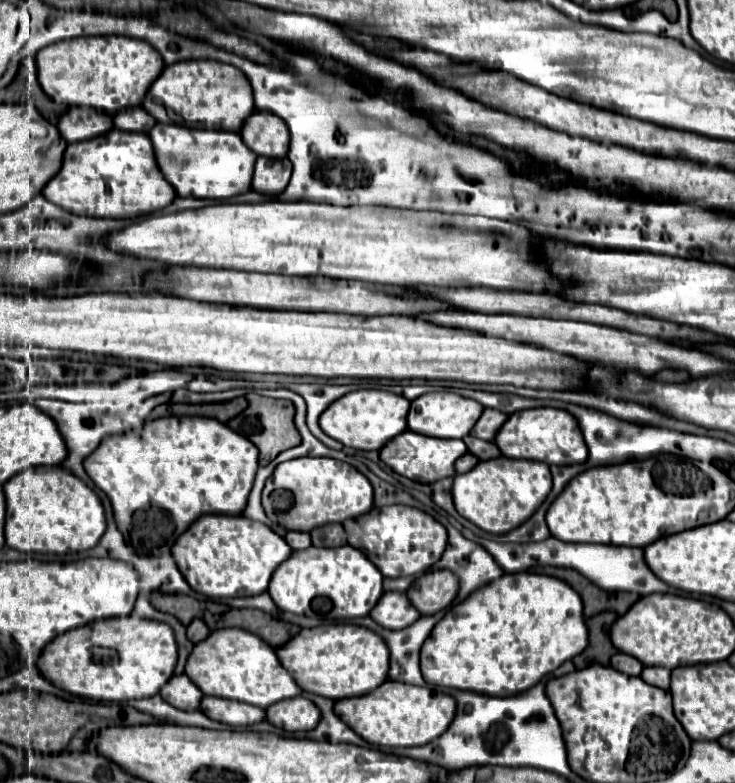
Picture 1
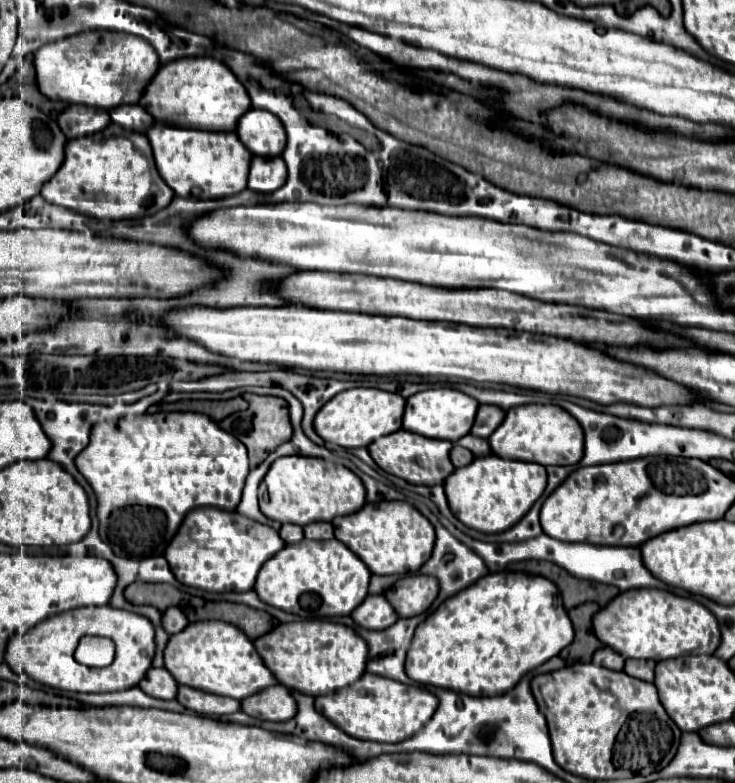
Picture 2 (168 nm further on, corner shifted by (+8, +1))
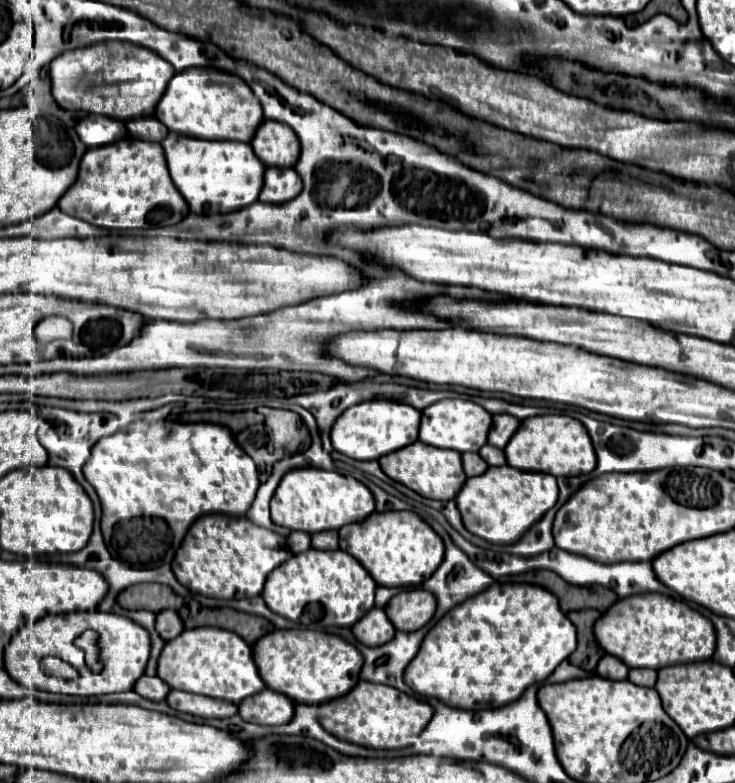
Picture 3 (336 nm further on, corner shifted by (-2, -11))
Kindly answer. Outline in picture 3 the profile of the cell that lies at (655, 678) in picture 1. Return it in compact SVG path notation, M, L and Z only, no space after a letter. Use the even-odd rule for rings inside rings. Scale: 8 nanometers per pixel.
M630 669L628 681L632 681L634 685L642 685L642 687L654 687L656 671L652 671L652 669Z

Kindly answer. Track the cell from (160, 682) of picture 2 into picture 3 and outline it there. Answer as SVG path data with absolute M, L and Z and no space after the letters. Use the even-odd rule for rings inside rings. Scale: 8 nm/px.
M140 677L134 687L138 695L152 699L152 701L164 701L164 697L168 695L168 689L170 687L160 677Z

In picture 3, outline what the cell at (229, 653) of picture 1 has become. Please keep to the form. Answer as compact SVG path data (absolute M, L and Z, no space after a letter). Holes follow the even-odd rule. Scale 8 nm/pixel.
M218 627L184 629L178 637L166 641L158 659L158 677L168 683L170 689L200 693L236 705L266 687L252 661L250 645L236 633Z

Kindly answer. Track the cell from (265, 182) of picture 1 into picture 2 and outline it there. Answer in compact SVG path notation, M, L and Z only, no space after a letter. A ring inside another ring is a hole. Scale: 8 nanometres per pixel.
M252 157L248 189L256 193L272 193L286 181L286 163L282 157Z

